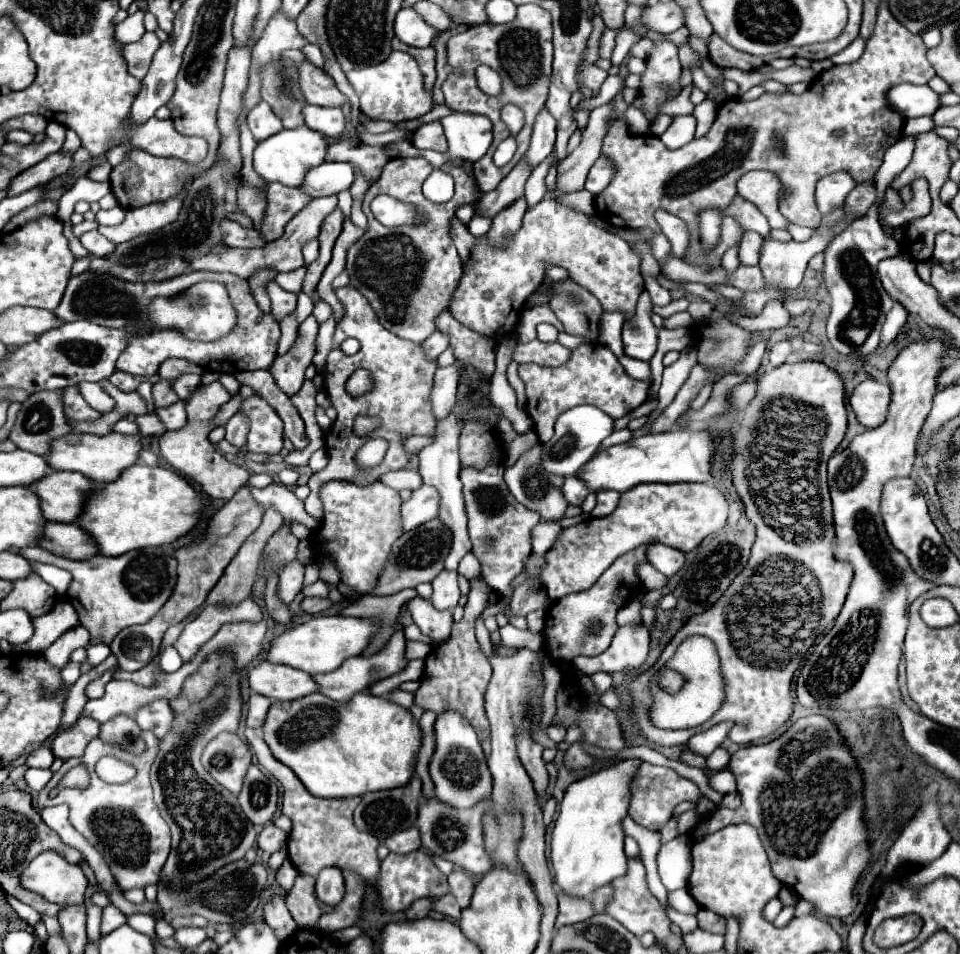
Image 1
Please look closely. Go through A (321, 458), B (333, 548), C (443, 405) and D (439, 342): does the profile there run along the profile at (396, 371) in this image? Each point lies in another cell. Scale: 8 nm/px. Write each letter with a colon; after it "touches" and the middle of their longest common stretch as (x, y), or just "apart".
A: touches (327, 459)
B: touches (327, 481)
C: touches (430, 398)
D: touches (426, 356)

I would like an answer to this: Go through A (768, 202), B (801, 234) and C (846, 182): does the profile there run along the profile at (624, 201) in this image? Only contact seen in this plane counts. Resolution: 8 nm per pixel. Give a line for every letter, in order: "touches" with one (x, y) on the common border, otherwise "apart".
A: touches (780, 183)
B: touches (802, 226)
C: touches (826, 176)

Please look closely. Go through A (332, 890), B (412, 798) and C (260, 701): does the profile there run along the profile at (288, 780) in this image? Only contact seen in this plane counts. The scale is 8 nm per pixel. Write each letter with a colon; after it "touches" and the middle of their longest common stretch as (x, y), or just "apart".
A: touches (328, 866)
B: touches (359, 828)
C: touches (252, 727)

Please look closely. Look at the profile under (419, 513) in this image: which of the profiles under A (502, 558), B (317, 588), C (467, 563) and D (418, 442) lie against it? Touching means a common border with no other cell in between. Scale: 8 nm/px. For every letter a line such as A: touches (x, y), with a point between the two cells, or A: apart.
A: apart
B: apart
C: apart
D: apart

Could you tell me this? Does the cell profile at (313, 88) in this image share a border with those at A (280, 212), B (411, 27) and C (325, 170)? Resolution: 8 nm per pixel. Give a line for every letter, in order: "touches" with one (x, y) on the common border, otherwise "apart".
A: apart
B: apart
C: apart

